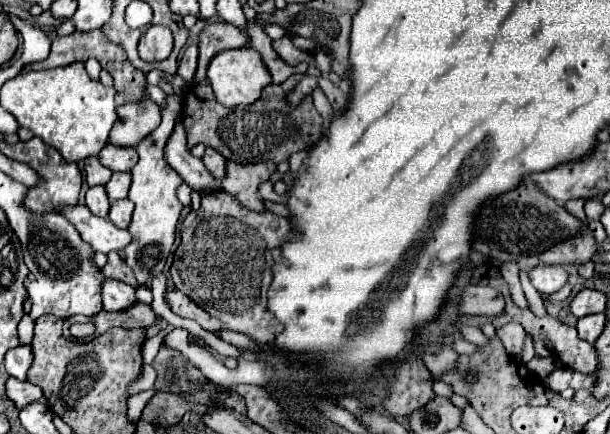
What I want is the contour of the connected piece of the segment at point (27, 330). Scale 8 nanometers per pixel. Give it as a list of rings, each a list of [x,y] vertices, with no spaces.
[[[28,298],[24,303],[24,316],[23,320],[19,322],[19,338],[23,344],[29,344],[31,338],[33,338],[33,326],[35,326],[35,320],[29,315],[31,310],[31,299]]]

